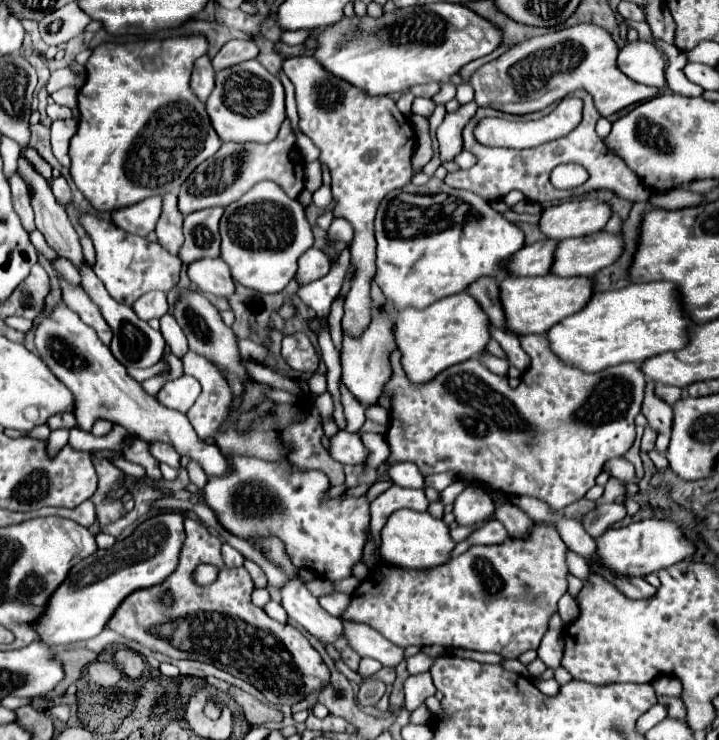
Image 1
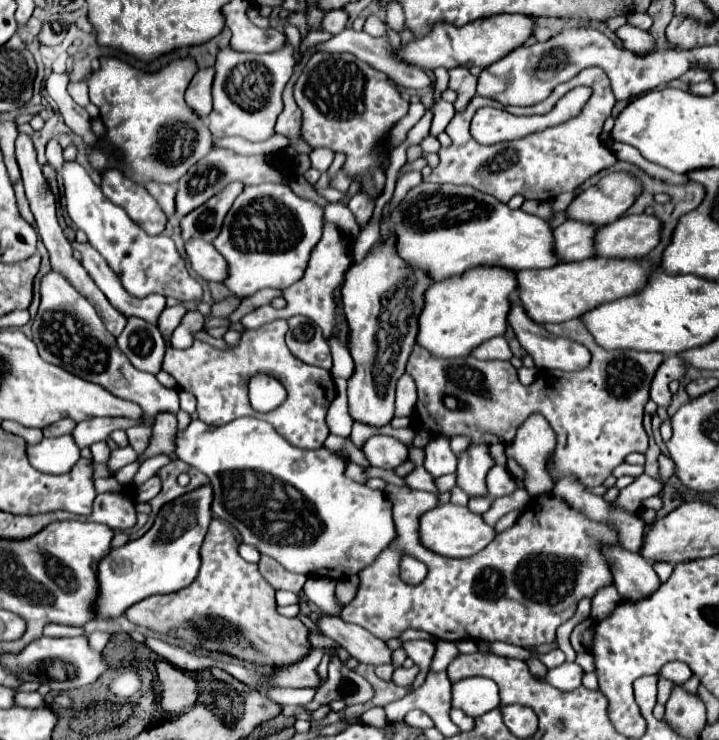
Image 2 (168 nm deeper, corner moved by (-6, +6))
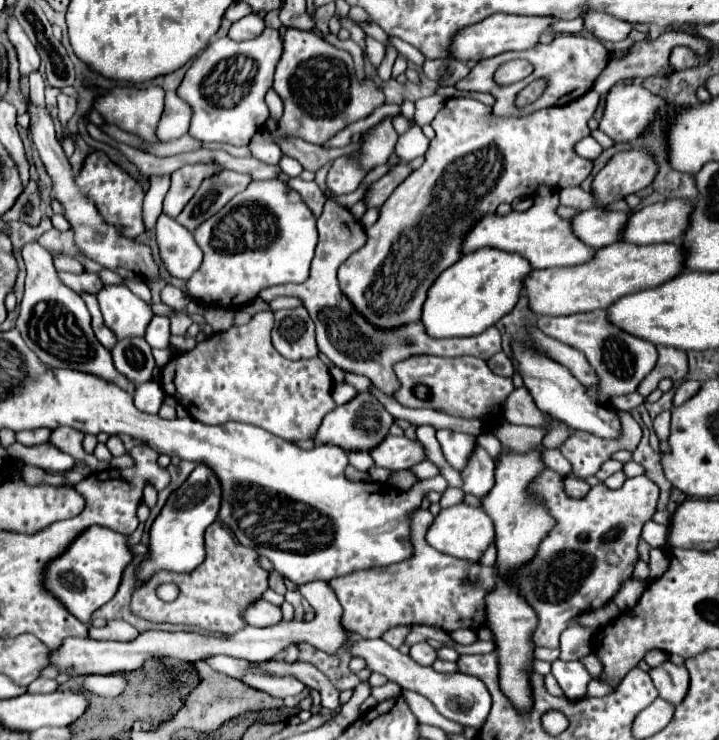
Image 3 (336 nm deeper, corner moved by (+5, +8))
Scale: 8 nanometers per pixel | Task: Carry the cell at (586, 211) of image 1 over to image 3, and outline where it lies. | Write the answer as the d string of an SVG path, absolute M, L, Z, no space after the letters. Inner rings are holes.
M646 150L618 152L594 178L594 196L600 204L622 200L652 184L658 174L656 160Z

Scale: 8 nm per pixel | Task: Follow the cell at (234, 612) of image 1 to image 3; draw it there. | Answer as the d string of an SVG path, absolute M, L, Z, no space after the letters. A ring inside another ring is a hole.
M214 522L206 530L206 560L188 574L174 574L168 570L156 572L156 576L134 592L130 608L136 616L150 622L188 624L210 634L234 634L234 630L244 628L244 620L240 618L242 610L254 604L262 592L268 590L268 572L258 564L258 558L260 554L236 542L224 524ZM164 582L174 582L180 586L178 600L168 604L156 596L156 588Z

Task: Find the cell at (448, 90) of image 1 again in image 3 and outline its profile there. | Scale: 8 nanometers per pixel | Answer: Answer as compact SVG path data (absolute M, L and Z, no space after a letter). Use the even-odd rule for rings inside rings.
M390 37L392 44L396 46L396 50L404 56L404 58L408 58L408 60L412 60L416 66L422 66L422 62L424 62L424 56L412 46L412 44L408 44L408 42L404 42L404 40L400 40L400 38Z

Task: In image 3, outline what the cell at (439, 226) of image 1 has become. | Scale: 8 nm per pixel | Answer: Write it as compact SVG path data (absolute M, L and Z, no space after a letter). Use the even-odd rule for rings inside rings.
M538 188L534 196L534 204L526 212L510 212L506 216L484 216L482 222L478 222L472 232L464 238L462 252L474 252L484 246L500 248L506 252L522 254L530 260L532 268L544 270L544 268L556 268L556 266L578 266L586 264L596 256L596 248L580 242L580 238L572 232L570 220L564 220L556 214L558 208L558 192L554 188Z

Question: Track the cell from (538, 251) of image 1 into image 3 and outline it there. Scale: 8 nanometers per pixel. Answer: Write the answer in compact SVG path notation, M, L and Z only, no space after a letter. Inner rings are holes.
M592 208L572 218L572 228L582 242L590 244L592 248L604 248L616 242L616 236L620 236L620 224L624 224L628 216L630 214L626 212L612 212L608 208Z

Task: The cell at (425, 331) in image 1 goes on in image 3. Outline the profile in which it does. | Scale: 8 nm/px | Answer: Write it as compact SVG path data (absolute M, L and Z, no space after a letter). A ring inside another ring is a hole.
M480 248L464 254L454 266L444 270L428 290L422 310L426 332L434 338L476 336L484 332L516 306L524 288L524 278L530 272L530 262L520 254L510 254L496 248Z

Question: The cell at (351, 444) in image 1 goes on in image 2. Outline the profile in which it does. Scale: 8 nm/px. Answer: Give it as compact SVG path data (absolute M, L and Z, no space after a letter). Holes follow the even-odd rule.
M375 434L363 444L363 454L369 460L371 466L377 468L387 468L393 470L401 462L407 460L407 446L401 444L399 440L383 434Z

